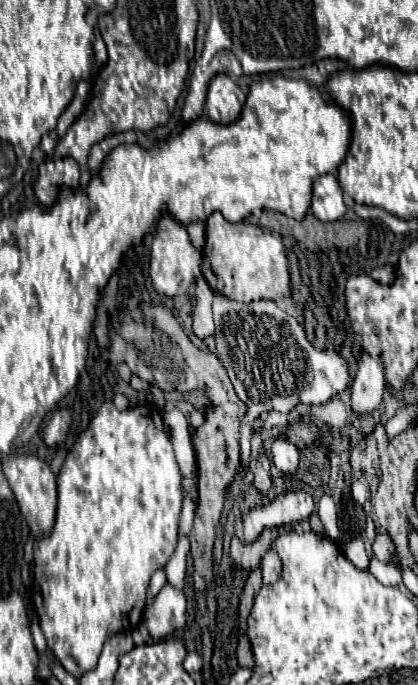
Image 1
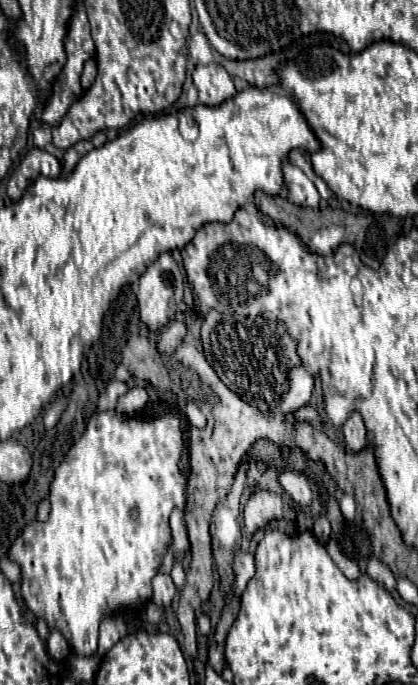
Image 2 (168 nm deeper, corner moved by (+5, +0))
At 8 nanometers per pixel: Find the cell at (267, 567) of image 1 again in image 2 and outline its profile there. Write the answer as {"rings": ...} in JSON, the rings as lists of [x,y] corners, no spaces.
{"rings":[[[237,554],[235,556],[235,562],[233,562],[233,568],[235,568],[235,594],[241,594],[247,586],[247,582],[255,576],[255,558],[253,554]]]}

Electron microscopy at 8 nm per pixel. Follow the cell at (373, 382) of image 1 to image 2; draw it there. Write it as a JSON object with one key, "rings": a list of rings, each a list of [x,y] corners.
{"rings":[[[357,410],[351,412],[351,416],[347,418],[347,422],[343,424],[343,434],[345,434],[345,442],[353,452],[359,452],[365,448],[367,444],[367,430],[363,424],[363,418]]]}

